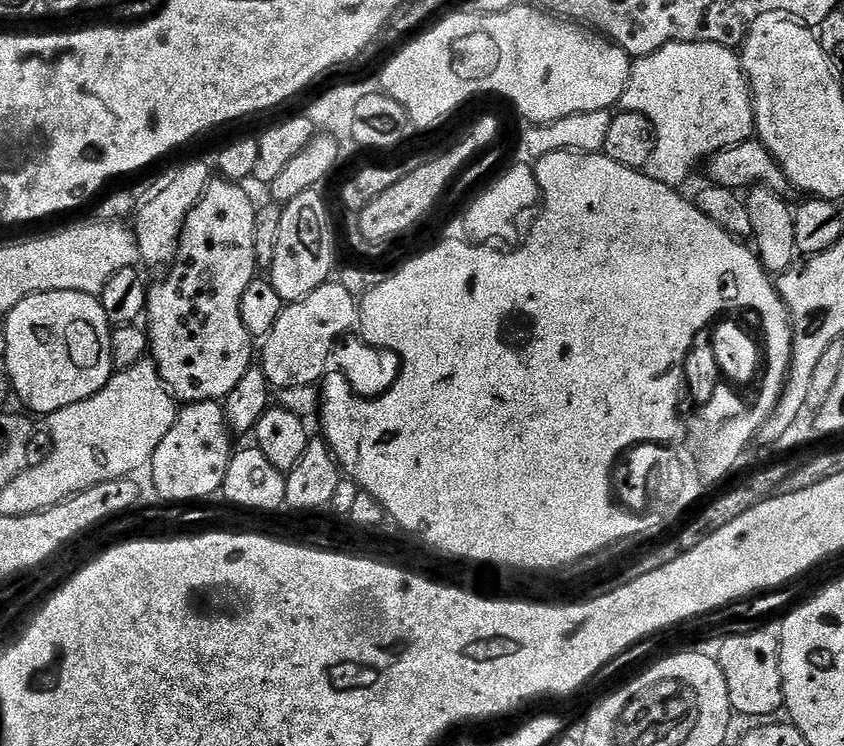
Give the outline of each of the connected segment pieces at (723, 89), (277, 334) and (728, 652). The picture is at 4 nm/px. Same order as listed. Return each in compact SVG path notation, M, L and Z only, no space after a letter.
M714 42L664 44L654 54L632 60L619 107L625 112L650 118L656 131L656 149L650 154L647 173L663 184L681 186L696 167L703 165L715 152L753 139L756 119L752 113L752 90L744 75L744 66L733 49Z
M329 282L318 286L318 290L314 290L314 294L310 294L301 300L291 301L283 310L282 314L278 314L278 322L274 322L274 326L263 337L262 344L264 349L259 349L258 364L263 368L269 385L273 389L293 388L294 386L316 386L323 381L326 373L330 368L332 358L332 347L336 345L339 336L349 335L357 327L358 324L358 300L357 297L350 294L350 290L346 290L346 286L342 286L339 282Z
M740 630L737 636L728 634L720 644L718 659L726 678L726 690L730 690L733 713L756 718L772 718L784 706L782 670L780 669L780 638L775 631Z

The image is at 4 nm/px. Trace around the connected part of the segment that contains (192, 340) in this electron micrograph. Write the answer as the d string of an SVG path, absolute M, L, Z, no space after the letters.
M223 178L209 179L206 190L202 194L202 198L198 202L198 206L194 206L194 210L190 210L190 214L186 218L186 222L180 231L180 244L176 247L176 259L172 261L168 272L164 276L164 280L160 280L157 284L153 283L148 290L148 311L146 313L146 331L148 333L148 346L150 349L150 359L156 363L158 374L162 378L162 382L172 393L177 401L184 404L197 404L198 402L206 402L214 400L223 401L225 396L230 394L230 390L234 390L234 386L238 386L242 374L246 374L248 368L254 364L254 348L252 352L253 337L248 335L246 326L242 326L242 294L246 294L246 286L250 286L250 282L257 279L258 269L256 267L256 255L254 254L254 226L256 225L257 205L252 205L252 200L248 197L247 187L241 186L239 183L226 180Z

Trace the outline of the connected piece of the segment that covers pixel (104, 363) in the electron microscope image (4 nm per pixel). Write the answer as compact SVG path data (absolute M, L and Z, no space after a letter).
M74 290L30 294L22 298L18 306L8 311L7 316L3 317L2 327L6 330L3 371L12 383L15 399L20 399L29 408L29 413L37 412L40 418L46 418L52 412L62 410L66 406L74 406L74 402L82 402L98 394L98 390L102 390L102 386L106 386L108 379L114 375L110 354L113 325L108 323L106 310L97 297Z

